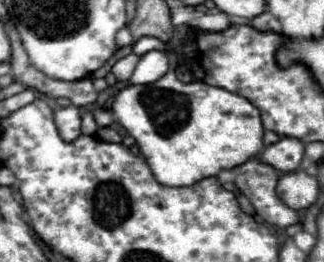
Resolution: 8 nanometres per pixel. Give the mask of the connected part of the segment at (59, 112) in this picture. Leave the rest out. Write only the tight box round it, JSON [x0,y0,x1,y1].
[54,105,80,141]

